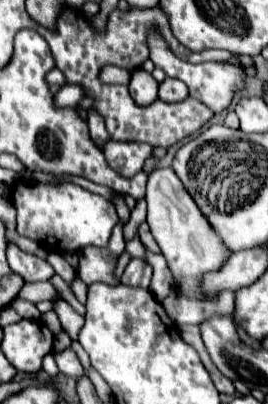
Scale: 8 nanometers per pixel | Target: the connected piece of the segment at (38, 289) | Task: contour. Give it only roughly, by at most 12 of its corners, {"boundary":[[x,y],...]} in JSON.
{"boundary":[[49,281],[25,283],[17,297],[37,303],[59,297]]}

